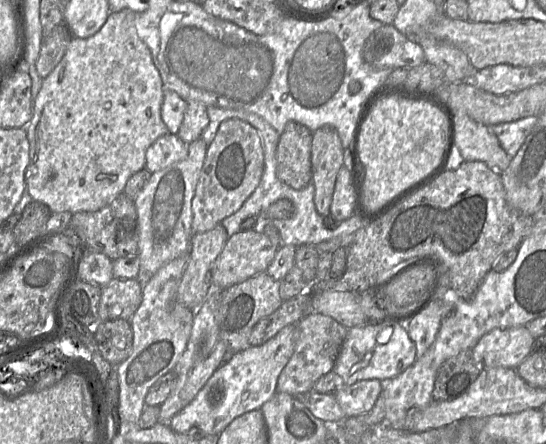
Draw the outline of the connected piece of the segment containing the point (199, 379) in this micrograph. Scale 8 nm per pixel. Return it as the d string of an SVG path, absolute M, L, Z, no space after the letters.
M211 280L211 286L206 298L196 309L186 349L173 369L177 374L176 385L167 399L160 405L159 423L169 423L175 414L188 405L217 368L221 366L224 356L229 353L220 337L219 327L215 318L215 308L221 292Z

